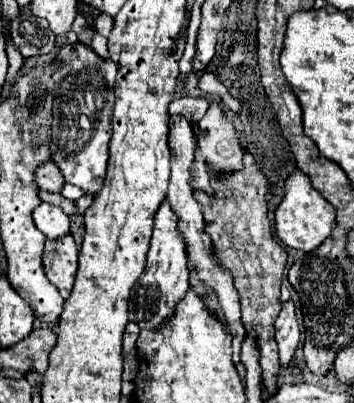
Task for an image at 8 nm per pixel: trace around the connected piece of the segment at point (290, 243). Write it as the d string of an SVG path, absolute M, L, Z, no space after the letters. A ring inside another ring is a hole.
M301 171L291 173L285 183L285 197L275 211L275 231L279 239L287 247L301 249L301 251L313 251L333 233L333 229L335 229L335 207L329 205L321 197L321 193L317 193L317 189L313 189L305 173Z

